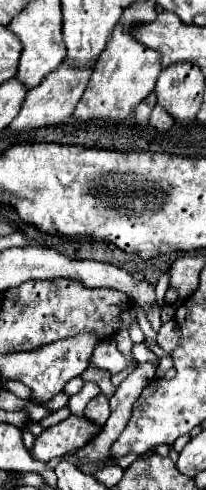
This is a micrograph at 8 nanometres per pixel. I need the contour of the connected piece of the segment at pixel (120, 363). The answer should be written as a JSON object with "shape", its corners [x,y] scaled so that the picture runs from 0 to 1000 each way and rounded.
{"shape":[[[519,690],[519,694],[490,694],[442,731],[432,731],[432,747],[461,747],[461,751],[500,751],[500,755],[529,755],[539,763],[568,763],[587,755],[607,755],[636,739],[655,739],[646,731],[607,731],[568,706],[558,706],[558,694],[549,690]]]}

